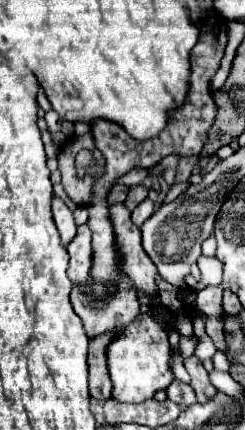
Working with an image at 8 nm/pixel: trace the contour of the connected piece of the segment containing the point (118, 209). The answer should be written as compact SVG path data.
M116 203L110 207L110 219L116 231L118 249L122 253L122 273L134 281L136 289L156 295L158 269L152 263L152 259L148 259L148 253L140 243L140 227L132 223L130 211L124 203Z

